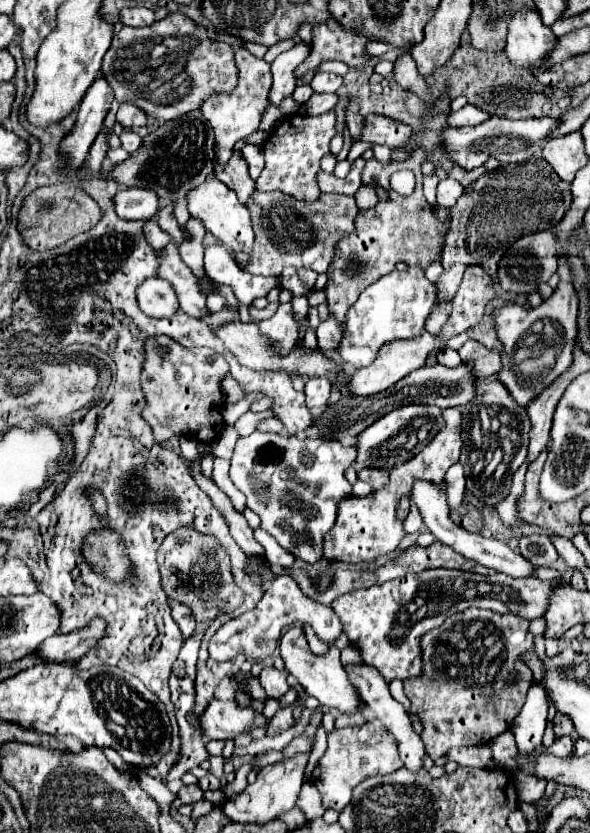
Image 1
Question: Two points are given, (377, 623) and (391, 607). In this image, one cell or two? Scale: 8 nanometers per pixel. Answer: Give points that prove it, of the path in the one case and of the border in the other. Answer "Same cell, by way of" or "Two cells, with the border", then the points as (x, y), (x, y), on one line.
Same cell, by way of (383, 614)

